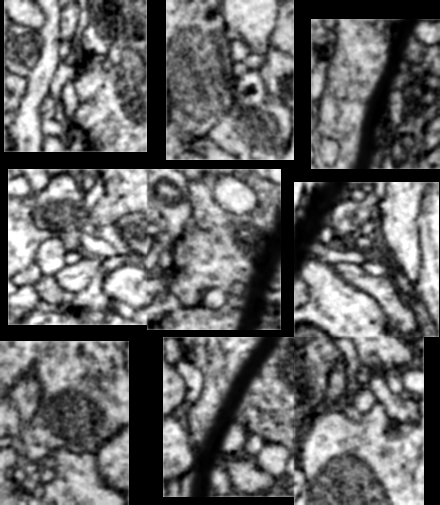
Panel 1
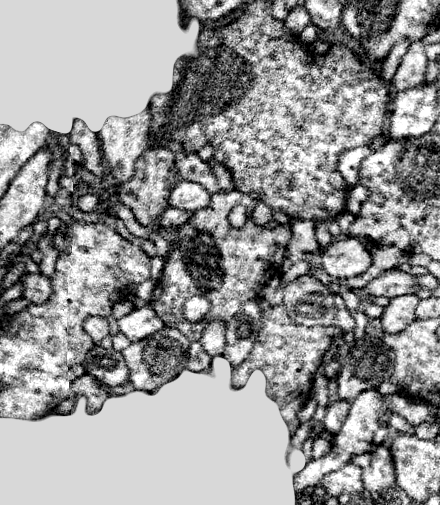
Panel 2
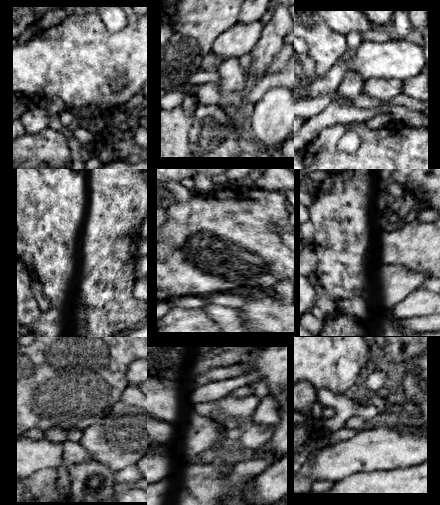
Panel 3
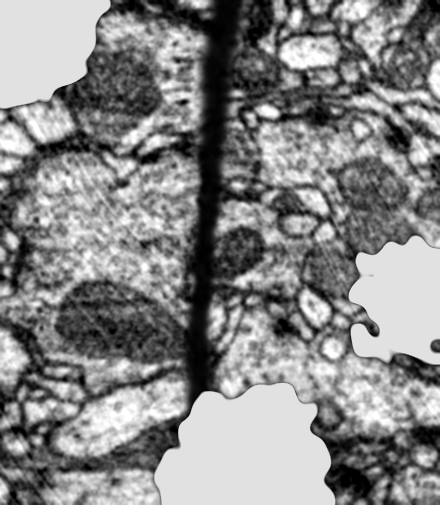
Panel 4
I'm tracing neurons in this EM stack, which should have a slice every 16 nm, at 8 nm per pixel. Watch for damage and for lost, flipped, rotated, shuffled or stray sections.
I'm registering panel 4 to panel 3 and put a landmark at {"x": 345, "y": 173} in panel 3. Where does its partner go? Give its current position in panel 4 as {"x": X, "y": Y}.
{"x": 176, "y": 14}

